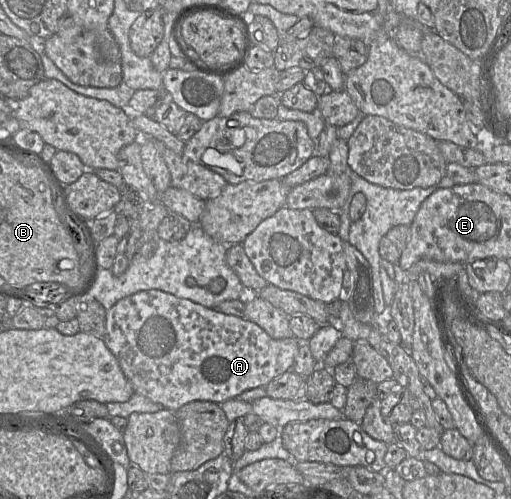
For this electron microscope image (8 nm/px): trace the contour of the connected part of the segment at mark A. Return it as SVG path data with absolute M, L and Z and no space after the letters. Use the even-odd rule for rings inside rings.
M145 290L119 300L106 315L106 330L102 338L106 346L116 357L121 370L131 384L134 393L143 395L155 403L161 404L164 409L176 412L179 408L193 401L210 401L223 403L249 389L265 387L270 381L292 370L295 357L300 348L300 341L294 336L284 339L273 339L256 323L233 315L226 315L215 308L207 308L189 299L178 298L171 293L161 290Z

